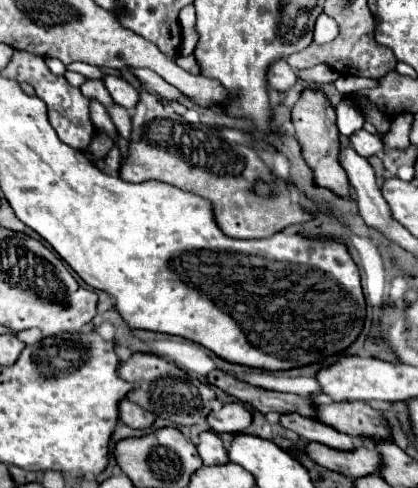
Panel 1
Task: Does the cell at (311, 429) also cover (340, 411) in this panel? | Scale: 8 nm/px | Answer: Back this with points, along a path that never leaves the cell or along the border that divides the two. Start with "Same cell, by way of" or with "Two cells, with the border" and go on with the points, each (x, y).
Two cells, with the border (316, 418), (323, 422), (323, 424), (349, 434), (349, 436), (357, 438), (357, 440)

